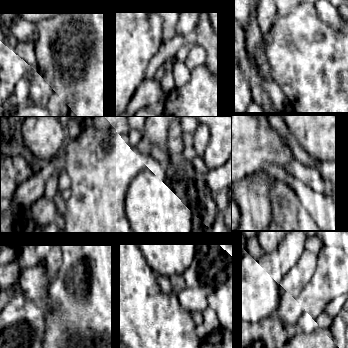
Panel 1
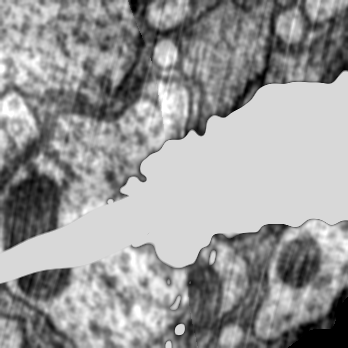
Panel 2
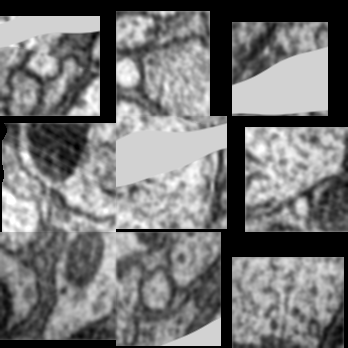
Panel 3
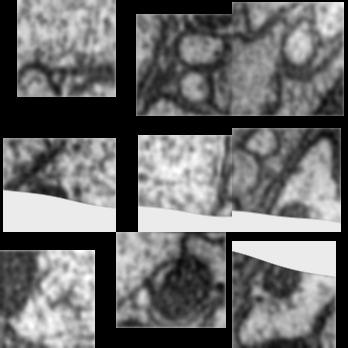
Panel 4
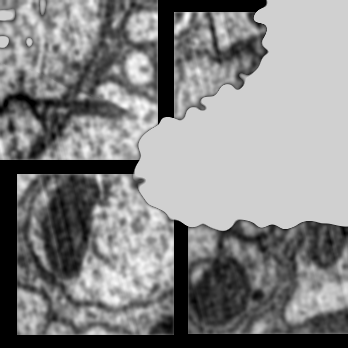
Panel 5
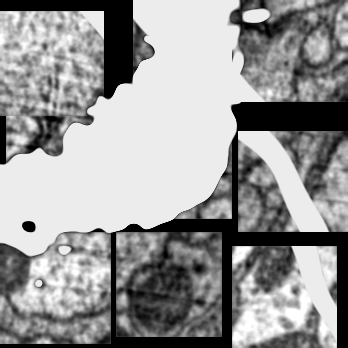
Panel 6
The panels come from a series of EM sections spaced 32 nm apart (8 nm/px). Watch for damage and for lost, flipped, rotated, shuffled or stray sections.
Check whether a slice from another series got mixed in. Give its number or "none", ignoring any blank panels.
1

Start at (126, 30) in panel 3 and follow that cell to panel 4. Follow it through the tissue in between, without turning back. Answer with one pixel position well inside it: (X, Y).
(199, 51)

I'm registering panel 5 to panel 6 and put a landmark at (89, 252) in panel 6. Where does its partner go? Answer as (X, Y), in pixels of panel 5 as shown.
(143, 240)

